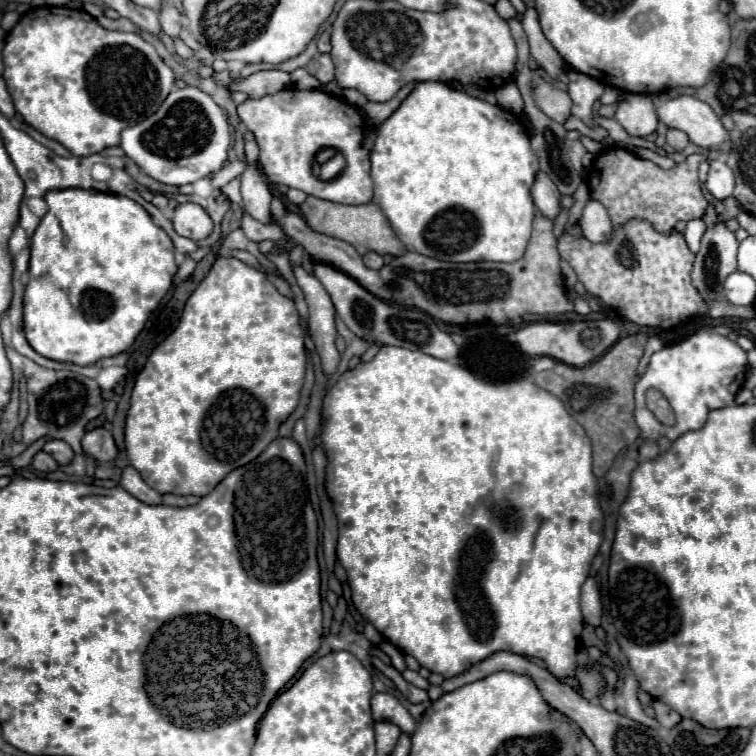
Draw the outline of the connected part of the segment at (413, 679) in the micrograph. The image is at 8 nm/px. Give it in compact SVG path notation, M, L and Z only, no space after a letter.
M405 670L403 672L403 678L407 680L407 682L411 682L413 686L419 686L421 690L427 690L429 688L429 682L419 674L419 672L413 672L413 670Z

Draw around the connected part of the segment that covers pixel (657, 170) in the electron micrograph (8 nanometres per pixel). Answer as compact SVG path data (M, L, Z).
M615 146L595 158L587 178L589 192L607 208L613 224L623 224L631 218L645 218L653 222L659 232L671 232L677 220L687 222L701 218L707 208L707 200L697 178L701 158L705 160L707 156L691 154L683 162L677 162L673 168L665 170L651 160L643 160L629 150Z

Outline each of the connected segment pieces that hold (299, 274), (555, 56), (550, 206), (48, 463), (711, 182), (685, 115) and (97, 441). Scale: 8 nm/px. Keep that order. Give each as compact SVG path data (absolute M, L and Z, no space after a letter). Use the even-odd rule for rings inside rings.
M295 268L295 278L309 304L309 332L321 356L323 370L325 374L333 374L339 364L339 352L335 348L335 306L315 276L307 274L303 268Z
M527 8L527 12L523 14L523 28L529 38L533 60L537 62L537 66L545 68L553 80L557 80L557 76L565 70L565 62L559 56L559 52L551 46L551 42L545 38L545 34L539 26L539 18L537 18L535 8Z
M541 170L537 172L535 182L531 186L531 196L533 196L533 202L543 216L553 220L559 214L561 194L559 194L559 190L555 190L555 184L551 182L551 178L547 178L547 174L543 174Z
M37 452L35 458L33 458L33 468L35 470L41 470L41 472L53 472L59 468L59 464L53 460L51 454L47 452Z
M711 160L705 188L717 200L725 200L725 198L733 196L733 188L735 188L733 170L723 160Z
M655 94L653 106L657 110L659 120L667 128L683 130L693 144L701 148L721 150L721 152L727 150L731 136L725 132L721 120L711 110L711 106L707 106L699 98L685 96L685 94L667 98Z
M95 428L83 436L83 450L97 462L111 462L117 458L119 452L111 432L105 428Z

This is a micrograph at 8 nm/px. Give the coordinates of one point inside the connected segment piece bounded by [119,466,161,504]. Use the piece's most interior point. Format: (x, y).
(130, 480)

